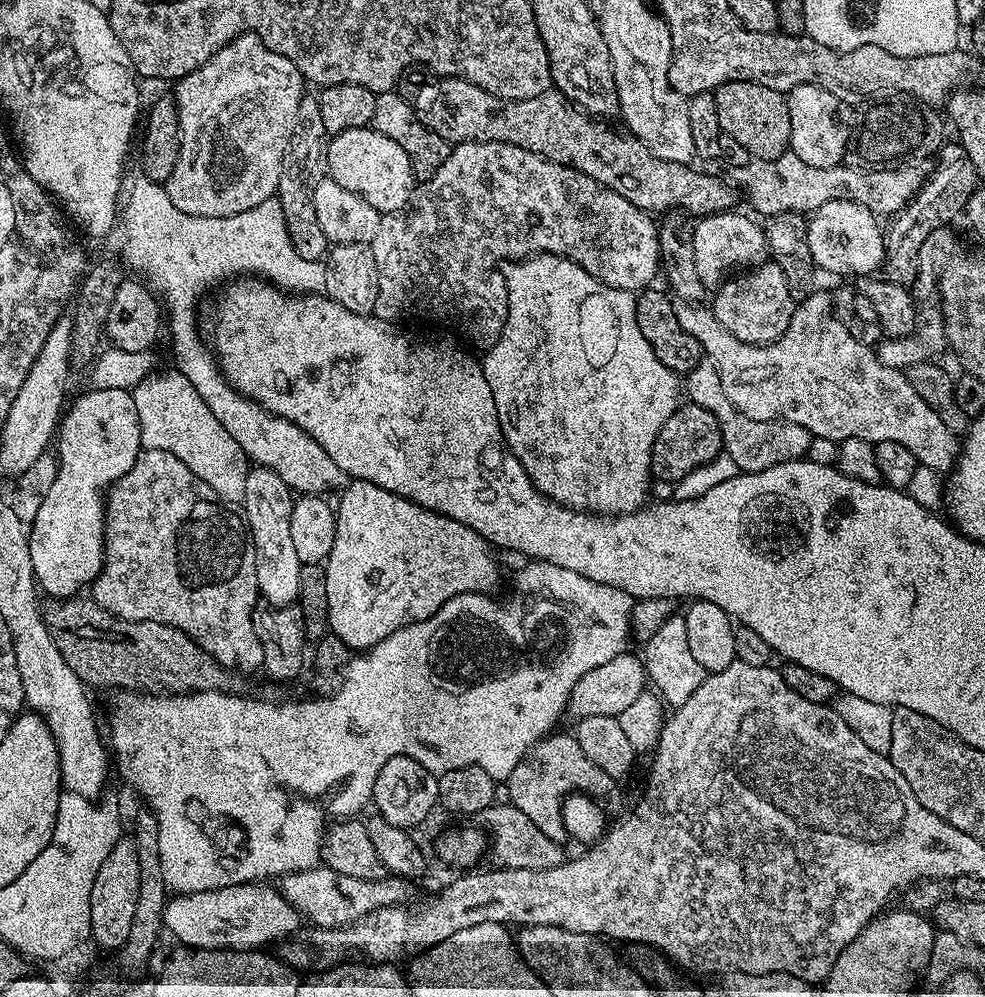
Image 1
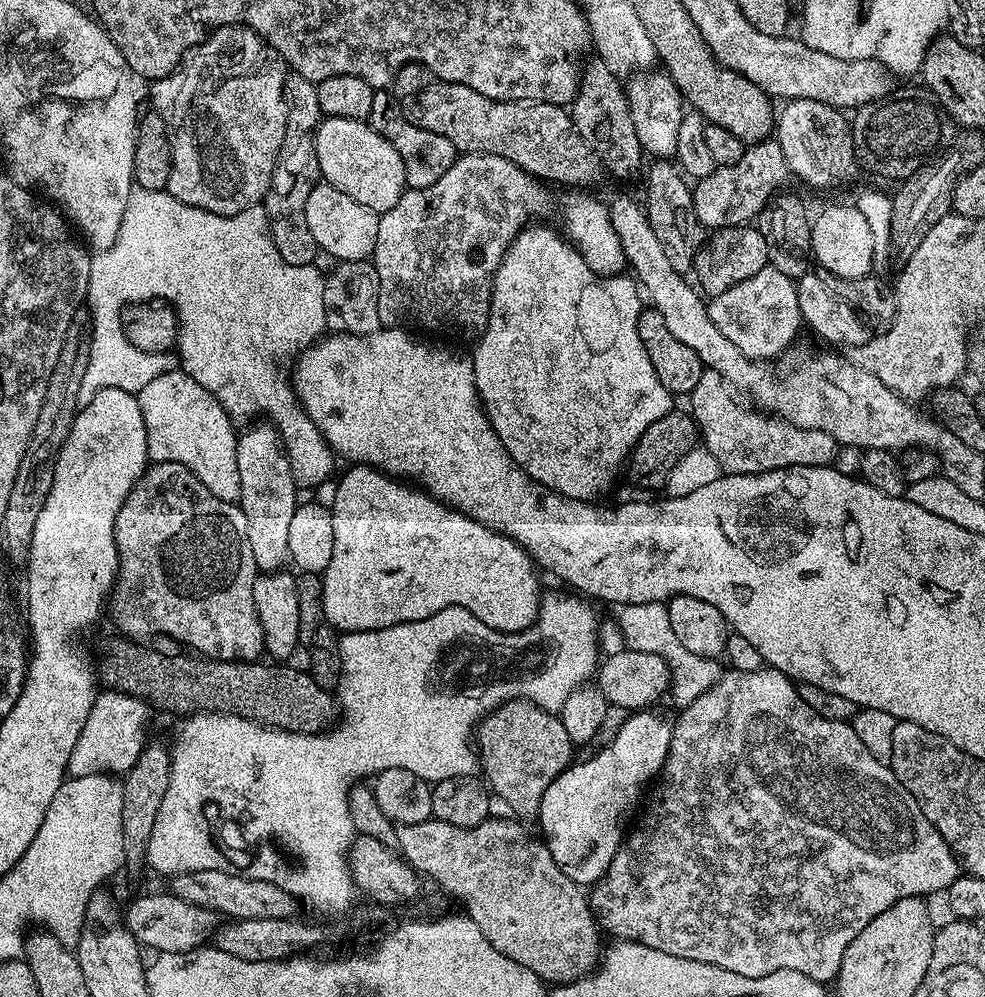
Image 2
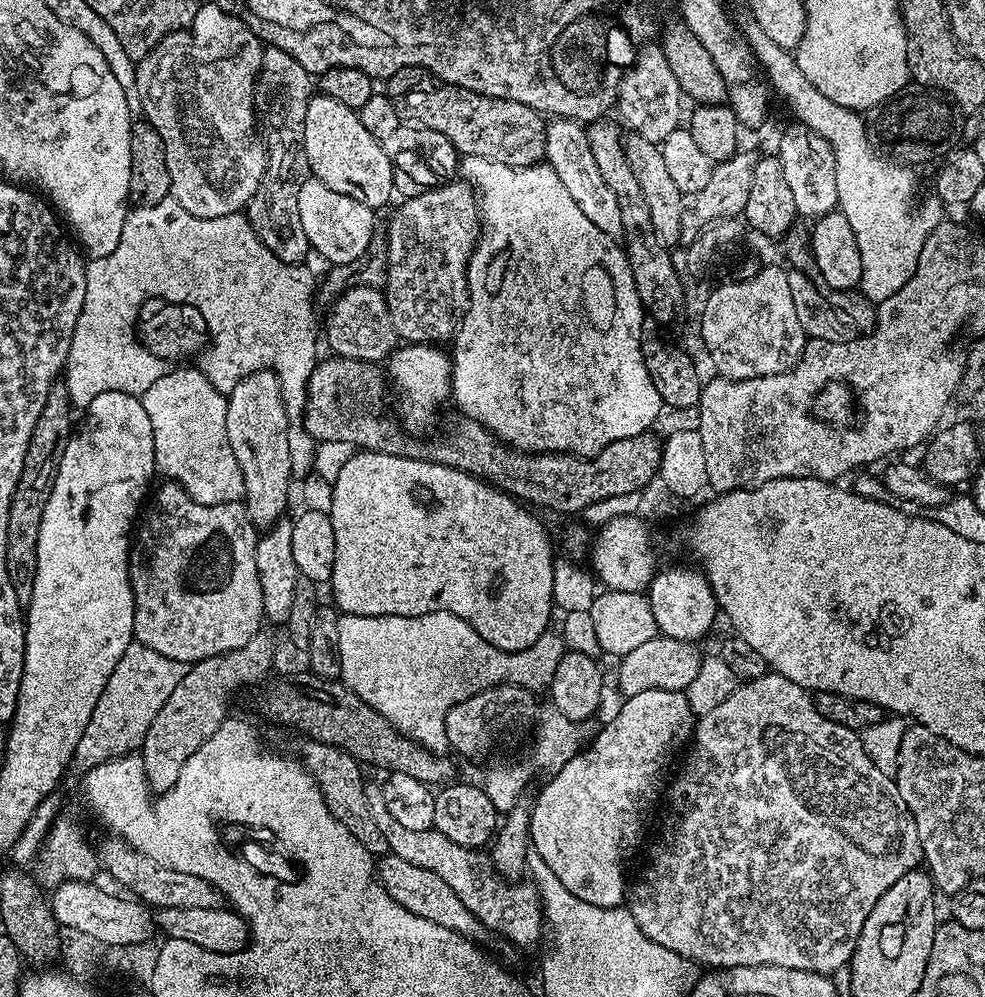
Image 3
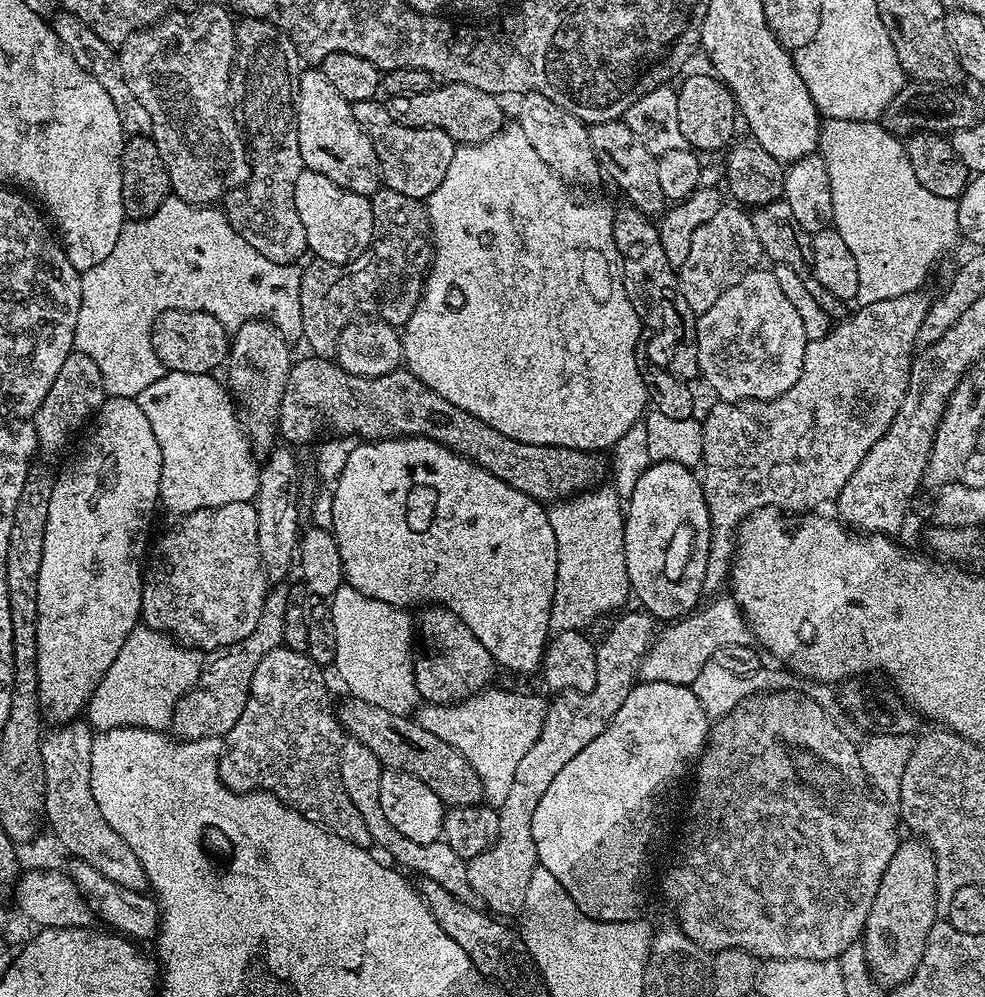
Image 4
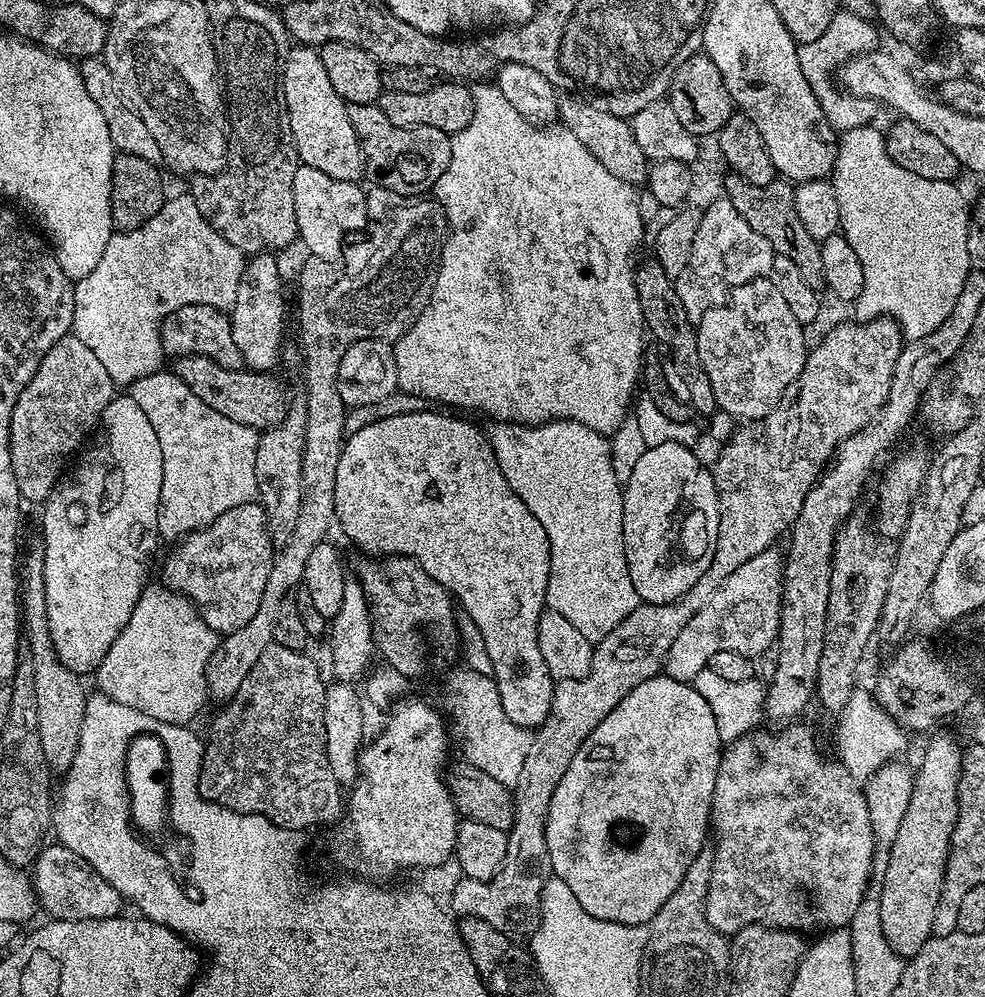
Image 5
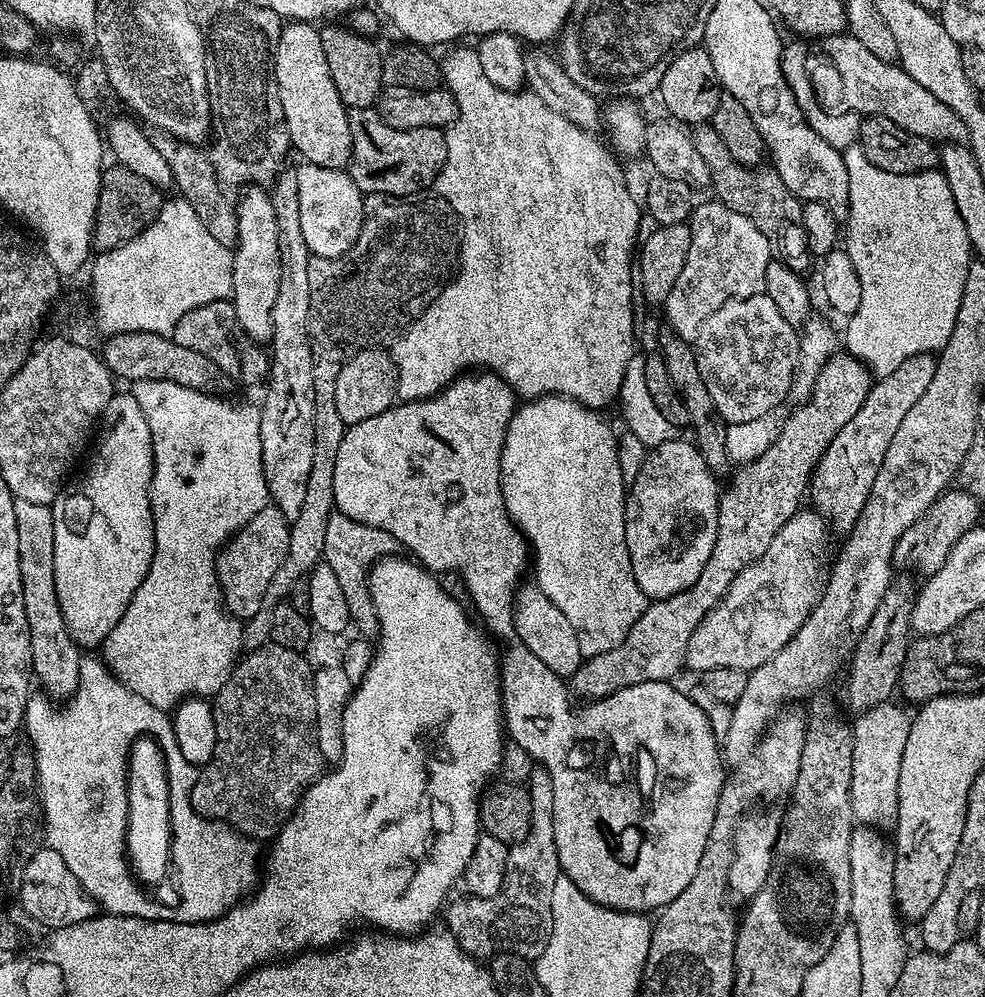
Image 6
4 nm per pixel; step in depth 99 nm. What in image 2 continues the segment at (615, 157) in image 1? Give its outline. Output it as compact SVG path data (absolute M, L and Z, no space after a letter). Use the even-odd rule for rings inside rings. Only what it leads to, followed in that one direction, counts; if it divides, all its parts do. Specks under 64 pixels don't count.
M433 82L415 97L411 105L410 119L419 128L434 130L434 134L442 134L442 138L450 138L457 153L494 154L506 158L526 170L541 182L553 180L556 184L572 184L568 186L588 186L596 180L596 171L601 171L599 158L576 132L572 117L559 104L541 104L539 102L517 102L515 100L491 100L486 94L478 94L478 90L470 90L470 86Z

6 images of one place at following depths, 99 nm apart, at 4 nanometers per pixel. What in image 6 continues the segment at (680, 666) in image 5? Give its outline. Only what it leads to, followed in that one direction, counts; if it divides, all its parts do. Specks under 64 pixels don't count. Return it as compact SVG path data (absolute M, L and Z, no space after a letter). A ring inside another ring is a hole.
M795 512L786 526L774 534L774 542L766 546L766 554L746 566L746 570L742 570L738 578L730 582L724 597L708 611L706 618L702 618L698 630L694 630L688 643L685 665L689 669L692 667L697 674L718 670L718 666L730 666L734 670L749 673L762 666L762 662L770 662L770 658L774 658L774 654L778 654L778 650L782 650L796 636L797 630L804 625L822 595L822 573L826 568L824 547L828 544L828 532L830 525L819 512Z

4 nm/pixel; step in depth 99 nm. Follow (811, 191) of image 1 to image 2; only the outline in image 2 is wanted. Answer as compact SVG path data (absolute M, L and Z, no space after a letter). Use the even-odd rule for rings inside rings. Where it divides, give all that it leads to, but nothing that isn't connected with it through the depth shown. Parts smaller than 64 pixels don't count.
M774 138L745 147L742 158L725 168L703 177L700 185L692 188L692 201L696 219L705 229L734 228L745 222L755 221L768 201L781 191L784 179L789 179L788 163L782 154L782 146Z

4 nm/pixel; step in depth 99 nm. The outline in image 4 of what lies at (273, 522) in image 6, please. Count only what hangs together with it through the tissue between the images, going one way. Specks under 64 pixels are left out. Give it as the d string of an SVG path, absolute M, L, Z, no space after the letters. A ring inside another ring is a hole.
M230 502L226 506L217 508L203 508L197 512L185 512L179 517L177 524L172 524L160 537L155 537L150 551L146 556L146 563L143 565L144 585L142 594L142 606L140 607L140 620L143 627L152 628L156 632L162 632L165 636L171 636L173 640L191 646L197 650L215 650L225 648L242 638L246 638L258 626L258 618L262 618L262 606L266 602L270 591L270 581L264 572L264 567L258 554L258 518L256 509L249 502Z

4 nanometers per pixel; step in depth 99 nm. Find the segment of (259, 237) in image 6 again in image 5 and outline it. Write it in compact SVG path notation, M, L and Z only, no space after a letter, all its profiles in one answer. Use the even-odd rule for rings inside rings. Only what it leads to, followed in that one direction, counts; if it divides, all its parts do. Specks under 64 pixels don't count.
M265 250L253 255L245 263L236 301L232 303L230 309L234 342L242 354L245 365L254 372L272 372L275 369L275 364L281 363L282 349L286 344L286 341L284 341L284 288L280 285L280 268L276 265L276 260L272 256L275 255L271 251Z

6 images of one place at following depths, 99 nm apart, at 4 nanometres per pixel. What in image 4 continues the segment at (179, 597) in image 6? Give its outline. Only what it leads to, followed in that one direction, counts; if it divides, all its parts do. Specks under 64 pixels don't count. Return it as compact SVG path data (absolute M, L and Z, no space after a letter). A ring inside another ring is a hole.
M165 371L158 382L146 386L146 390L142 390L138 397L142 414L146 414L146 419L154 430L154 438L158 438L158 450L162 450L164 455L159 503L163 507L165 504L175 514L217 508L230 502L252 502L256 499L258 464L257 461L252 461L254 453L242 427L241 417L237 409L236 412L232 409L233 401L225 385L221 381L220 385L216 378L212 374ZM137 626L122 642L122 650L118 650L118 658L110 665L110 670L98 682L94 694L88 699L86 719L96 732L107 732L110 728L154 728L164 730L172 723L172 715L176 704L191 688L195 688L200 677L202 656L197 649L185 646L156 632L152 628Z

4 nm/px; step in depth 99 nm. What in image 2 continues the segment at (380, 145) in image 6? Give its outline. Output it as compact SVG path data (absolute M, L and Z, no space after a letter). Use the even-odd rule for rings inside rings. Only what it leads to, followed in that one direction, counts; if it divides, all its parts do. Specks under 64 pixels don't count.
M377 91L366 122L378 135L386 138L386 142L390 142L394 150L398 150L398 158L402 158L404 163L404 183L408 188L434 186L434 182L438 182L438 178L442 178L442 174L446 174L446 170L450 170L450 166L456 161L457 150L450 138L442 138L442 134L434 134L434 130L419 128L396 107L398 104L391 91Z

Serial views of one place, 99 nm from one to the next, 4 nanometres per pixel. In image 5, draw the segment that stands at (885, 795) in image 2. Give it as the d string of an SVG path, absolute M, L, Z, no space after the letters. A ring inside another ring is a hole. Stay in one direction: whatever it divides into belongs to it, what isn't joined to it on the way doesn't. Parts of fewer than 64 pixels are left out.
M792 722L781 732L753 731L729 743L723 749L718 778L714 782L712 795L712 817L710 819L710 847L712 849L712 873L708 882L708 893L704 898L704 913L710 926L716 932L735 934L751 924L767 924L769 928L791 930L797 934L807 934L815 928L835 930L847 928L865 896L869 895L868 879L874 876L872 856L876 852L874 834L870 826L870 810L864 801L861 785L847 772L839 759L827 760L820 753L816 740L804 722Z

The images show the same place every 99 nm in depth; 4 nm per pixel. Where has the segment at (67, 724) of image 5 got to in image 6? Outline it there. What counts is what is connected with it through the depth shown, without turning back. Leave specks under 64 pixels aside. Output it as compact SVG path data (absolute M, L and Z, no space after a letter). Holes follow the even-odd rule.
M16 499L14 519L18 525L18 558L22 570L22 602L26 602L26 622L30 622L30 654L32 674L35 683L41 684L43 691L53 701L64 702L75 696L80 681L81 645L77 644L62 618L62 606L58 606L58 590L54 590L54 518L51 507Z

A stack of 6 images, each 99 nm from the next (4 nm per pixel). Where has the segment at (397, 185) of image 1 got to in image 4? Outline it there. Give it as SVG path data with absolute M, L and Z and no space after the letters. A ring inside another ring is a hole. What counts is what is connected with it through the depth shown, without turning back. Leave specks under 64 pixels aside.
M308 66L301 71L296 82L296 114L294 127L298 130L298 150L302 154L305 169L318 174L326 174L330 182L338 182L354 194L371 198L381 187L380 167L374 154L370 138L354 122L352 105L320 72L319 67Z

